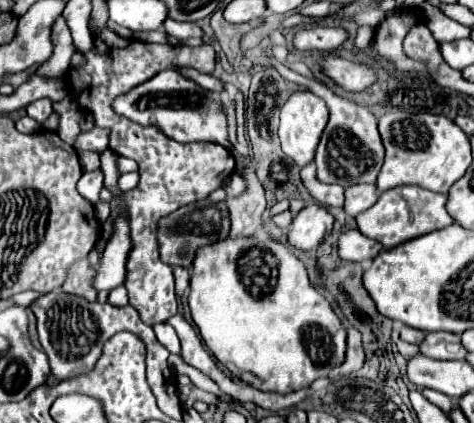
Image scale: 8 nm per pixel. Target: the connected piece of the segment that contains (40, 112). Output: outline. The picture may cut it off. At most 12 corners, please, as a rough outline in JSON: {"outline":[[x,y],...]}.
{"outline":[[49,99],[27,105],[27,115],[39,125],[53,113]]}

